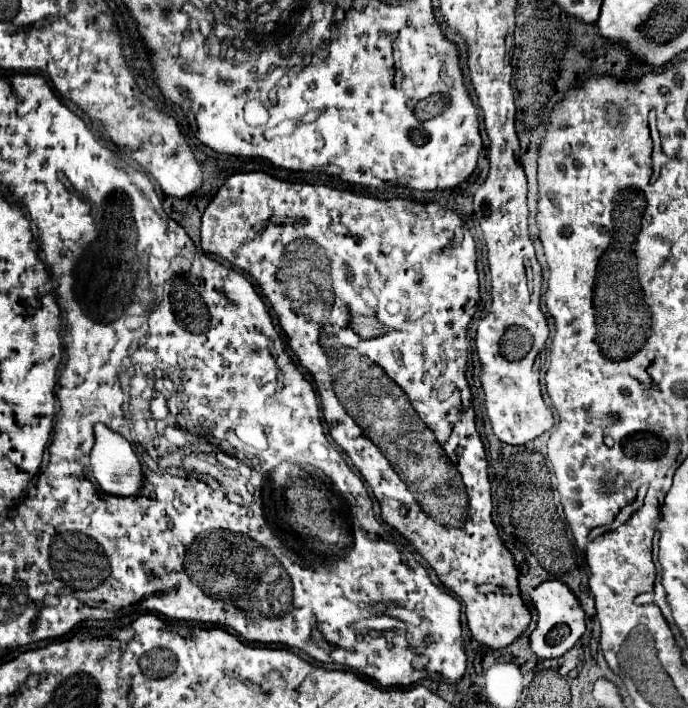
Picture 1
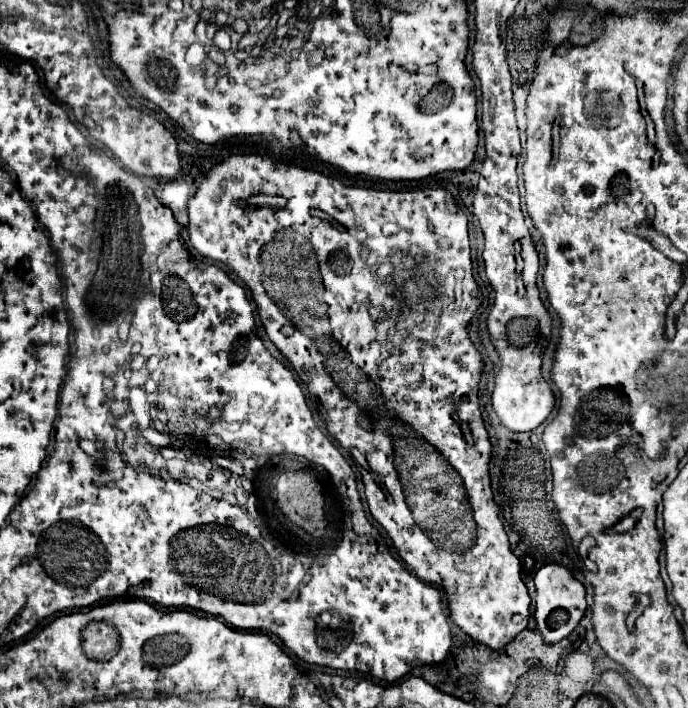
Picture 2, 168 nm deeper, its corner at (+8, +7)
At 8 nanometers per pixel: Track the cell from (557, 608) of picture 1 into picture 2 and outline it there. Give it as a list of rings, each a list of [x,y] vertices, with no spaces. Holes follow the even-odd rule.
[[[545,564],[535,574],[535,622],[547,644],[555,644],[569,636],[585,614],[585,586],[561,564]]]

